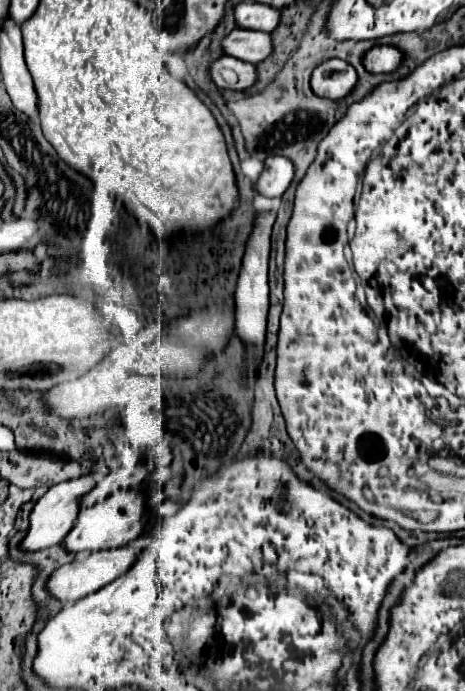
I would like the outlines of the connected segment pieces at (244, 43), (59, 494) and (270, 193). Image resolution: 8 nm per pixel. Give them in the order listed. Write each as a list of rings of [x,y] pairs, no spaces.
[[[237,28],[223,40],[223,48],[229,56],[237,56],[239,60],[259,64],[273,52],[273,38],[267,32]]]
[[[87,474],[87,476],[67,480],[67,482],[61,482],[61,484],[55,484],[53,488],[49,488],[49,492],[43,498],[39,498],[39,502],[35,504],[35,508],[31,512],[31,526],[29,526],[27,538],[21,542],[21,548],[23,550],[41,550],[41,548],[59,544],[61,538],[65,538],[69,534],[69,530],[75,526],[81,498],[85,494],[89,494],[89,490],[93,490],[93,486],[95,486],[95,480],[93,480],[93,476]]]
[[[269,156],[265,160],[265,170],[255,182],[255,188],[259,194],[267,198],[281,198],[293,180],[293,172],[295,172],[295,166],[287,158]]]

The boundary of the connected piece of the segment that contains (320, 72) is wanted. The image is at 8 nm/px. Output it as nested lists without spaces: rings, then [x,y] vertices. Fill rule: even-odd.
[[[341,58],[325,60],[311,74],[311,88],[317,96],[323,98],[343,98],[355,88],[355,84],[355,68]]]

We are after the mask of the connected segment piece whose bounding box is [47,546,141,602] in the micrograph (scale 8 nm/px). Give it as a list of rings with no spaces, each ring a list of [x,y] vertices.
[[[131,546],[91,552],[89,556],[83,556],[81,560],[79,560],[79,555],[76,553],[71,564],[65,564],[59,570],[53,572],[53,576],[49,578],[47,588],[55,598],[59,598],[63,602],[75,602],[79,598],[85,598],[87,594],[97,592],[99,588],[107,586],[109,582],[117,580],[121,574],[125,574],[125,570],[129,570],[129,566],[133,566],[133,562],[137,562],[139,554],[141,554],[141,548],[131,548]]]

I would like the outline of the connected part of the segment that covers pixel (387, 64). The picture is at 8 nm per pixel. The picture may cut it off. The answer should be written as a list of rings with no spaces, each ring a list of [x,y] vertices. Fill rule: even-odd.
[[[373,46],[371,50],[365,52],[363,66],[367,72],[381,74],[381,72],[391,72],[399,66],[401,62],[401,52],[393,46]]]

